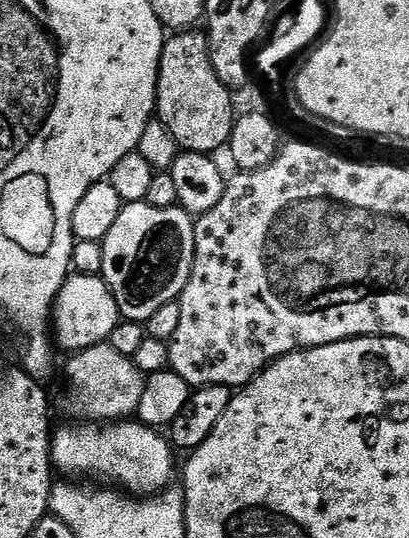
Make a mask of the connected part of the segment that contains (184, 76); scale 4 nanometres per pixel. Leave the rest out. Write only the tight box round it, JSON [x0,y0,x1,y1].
[156,30,233,154]

